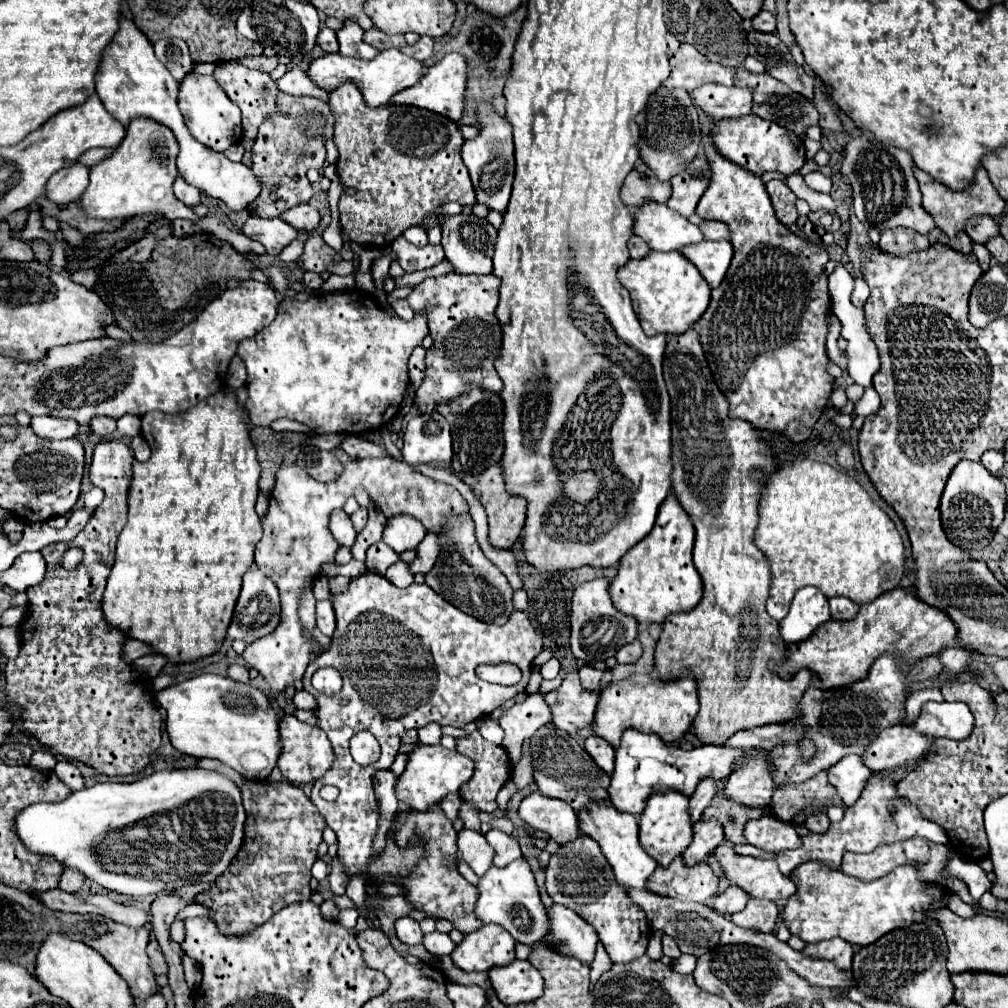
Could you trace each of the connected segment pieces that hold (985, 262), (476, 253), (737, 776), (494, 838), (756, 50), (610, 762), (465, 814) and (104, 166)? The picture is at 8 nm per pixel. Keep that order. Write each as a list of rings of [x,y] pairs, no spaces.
[[[973,244],[973,254],[977,256],[981,270],[983,270],[983,272],[987,272],[987,270],[989,270],[989,260],[991,260],[989,250],[987,250],[983,244]]]
[[[443,214],[443,240],[441,246],[445,250],[445,258],[455,266],[457,274],[491,274],[493,270],[493,246],[495,246],[497,230],[485,220],[473,214]]]
[[[763,756],[763,760],[739,760],[739,768],[729,776],[723,796],[747,808],[767,808],[773,790],[771,764],[769,758]]]
[[[489,830],[485,834],[485,838],[489,840],[489,844],[495,848],[495,858],[493,858],[493,866],[497,868],[505,868],[505,864],[511,864],[513,860],[521,858],[521,850],[519,844],[513,836],[501,832],[501,830]]]
[[[751,30],[747,34],[749,40],[749,54],[755,56],[765,64],[765,70],[785,82],[793,92],[799,92],[807,100],[813,100],[813,78],[799,66],[789,48],[781,44],[781,40],[775,34],[761,34]]]
[[[589,736],[589,738],[585,740],[585,750],[589,752],[589,756],[597,762],[597,766],[599,766],[603,772],[609,772],[609,776],[613,774],[613,768],[615,768],[613,748],[611,748],[603,738]]]
[[[463,802],[461,810],[459,810],[459,816],[463,818],[465,828],[479,832],[479,828],[481,828],[481,822],[479,822],[479,810],[477,810],[473,804]]]
[[[143,116],[133,118],[133,122],[127,126],[127,136],[115,148],[115,152],[105,160],[101,160],[99,164],[91,166],[89,186],[79,198],[85,214],[107,220],[141,216],[141,214],[161,214],[169,220],[175,218],[187,218],[193,222],[201,220],[199,216],[193,214],[191,208],[179,202],[173,194],[171,186],[175,176],[179,174],[175,164],[177,154],[179,144],[169,128]]]

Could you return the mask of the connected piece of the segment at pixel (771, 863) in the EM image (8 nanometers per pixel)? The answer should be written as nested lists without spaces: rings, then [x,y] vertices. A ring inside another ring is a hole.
[[[721,844],[715,850],[715,858],[719,860],[725,878],[753,898],[777,902],[787,900],[797,890],[793,880],[779,872],[775,860],[739,856],[727,844]]]

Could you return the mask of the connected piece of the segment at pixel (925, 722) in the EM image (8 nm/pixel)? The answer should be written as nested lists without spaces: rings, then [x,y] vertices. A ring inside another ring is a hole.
[[[925,702],[913,728],[929,740],[965,740],[973,732],[973,724],[973,714],[963,702]]]

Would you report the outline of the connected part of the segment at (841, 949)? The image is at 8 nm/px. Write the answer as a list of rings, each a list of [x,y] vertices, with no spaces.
[[[841,938],[825,940],[825,942],[819,942],[819,944],[807,944],[803,954],[807,954],[807,956],[821,956],[821,958],[831,960],[835,966],[845,968],[845,970],[851,968],[851,960],[853,960],[851,944],[841,940]]]

